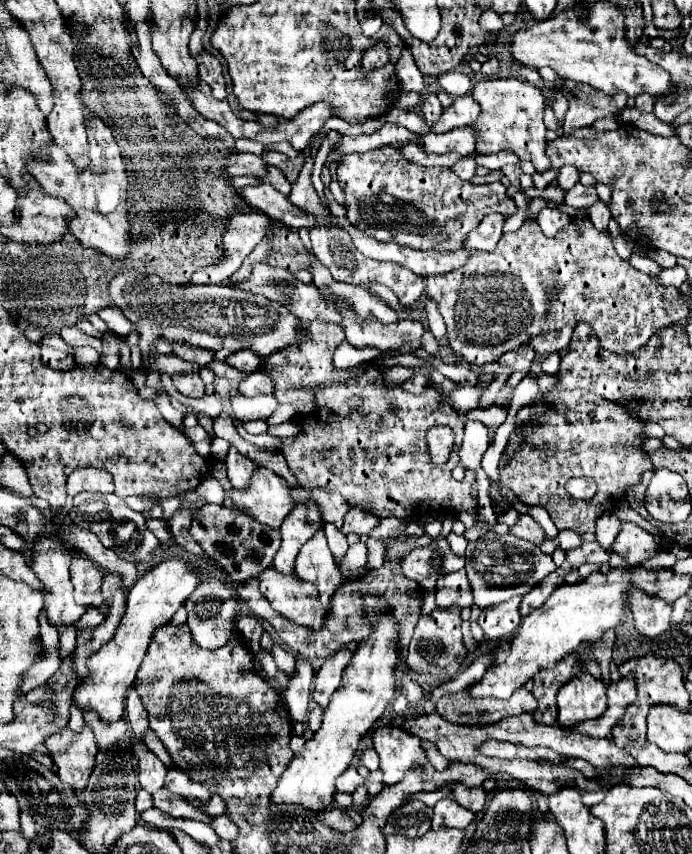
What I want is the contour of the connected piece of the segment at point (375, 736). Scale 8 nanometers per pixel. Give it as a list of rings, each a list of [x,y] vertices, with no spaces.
[[[378,727],[372,733],[372,741],[380,755],[380,769],[384,771],[386,785],[396,785],[414,763],[426,763],[420,739],[404,733],[400,727]]]

